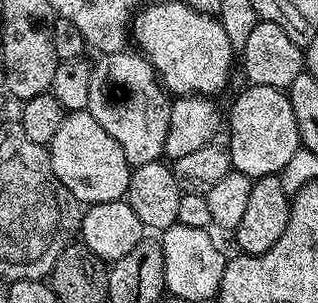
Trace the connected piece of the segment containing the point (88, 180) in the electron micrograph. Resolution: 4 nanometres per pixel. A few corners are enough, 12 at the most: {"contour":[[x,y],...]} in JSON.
{"contour":[[89,110],[48,149],[79,202],[125,199],[132,167]]}

